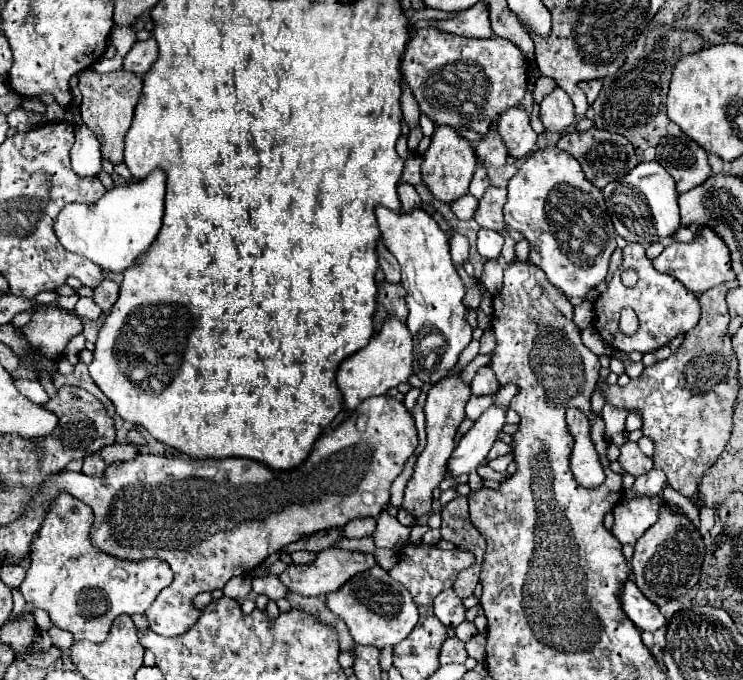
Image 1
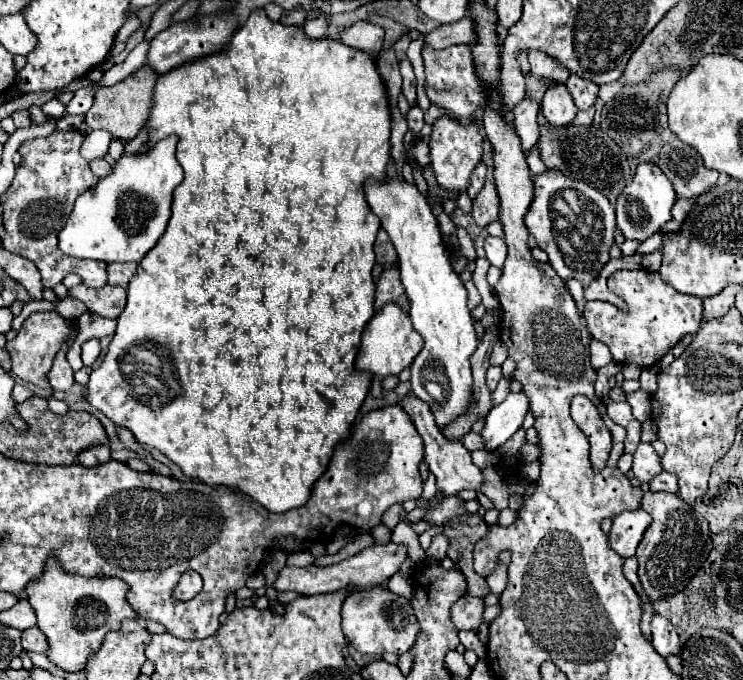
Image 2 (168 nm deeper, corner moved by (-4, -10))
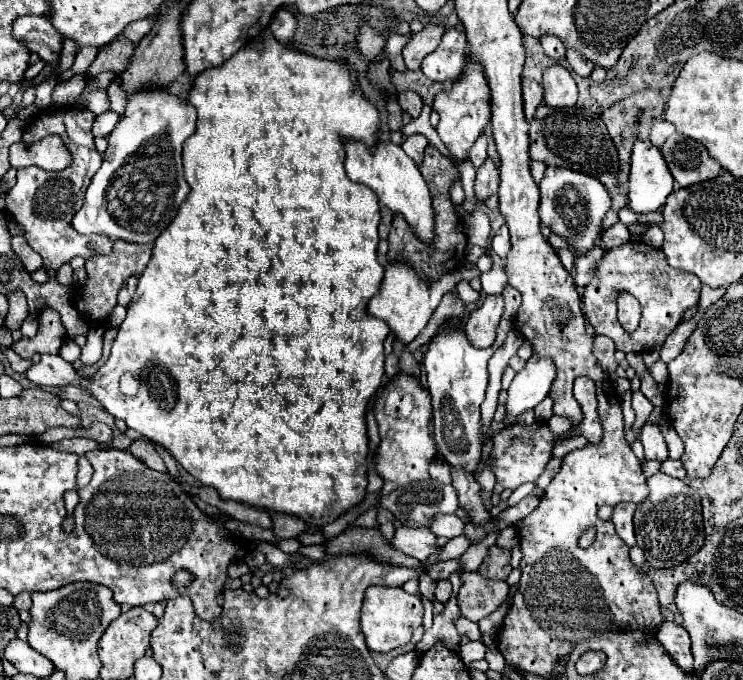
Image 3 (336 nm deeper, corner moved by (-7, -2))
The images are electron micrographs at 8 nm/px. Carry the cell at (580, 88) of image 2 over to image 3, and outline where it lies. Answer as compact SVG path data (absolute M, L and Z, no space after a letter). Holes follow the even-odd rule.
M569 50L567 52L567 60L569 60L569 64L571 64L571 68L579 74L579 76L583 76L583 78L587 78L589 74L591 74L591 70L595 68L595 64L591 62L591 60L587 60L581 52L577 52L577 50Z

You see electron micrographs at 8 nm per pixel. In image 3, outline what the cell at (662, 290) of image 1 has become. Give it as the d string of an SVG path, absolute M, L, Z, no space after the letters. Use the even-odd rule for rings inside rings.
M631 240L623 246L607 250L601 258L595 278L585 286L583 312L595 328L595 334L609 336L615 342L617 350L625 354L645 354L651 350L653 344L663 344L663 340L677 328L685 310L699 302L699 292L701 282L697 280L697 276L679 268L671 268L661 250L653 250L641 240ZM621 292L629 292L631 296L635 296L643 310L641 324L631 334L627 334L617 322L617 298Z

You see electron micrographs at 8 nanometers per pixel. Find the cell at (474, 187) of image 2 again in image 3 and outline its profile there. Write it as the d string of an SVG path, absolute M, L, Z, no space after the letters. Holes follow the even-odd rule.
M481 134L469 152L469 160L473 162L475 168L479 168L485 162L485 158L487 158L487 138Z

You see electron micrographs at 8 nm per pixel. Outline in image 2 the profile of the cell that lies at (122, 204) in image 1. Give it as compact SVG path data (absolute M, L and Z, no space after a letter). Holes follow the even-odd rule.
M176 136L160 140L152 150L138 156L122 156L114 164L112 174L90 192L78 196L64 230L58 234L60 250L80 260L100 260L106 264L140 262L166 230L172 192L182 182L182 172L176 160Z

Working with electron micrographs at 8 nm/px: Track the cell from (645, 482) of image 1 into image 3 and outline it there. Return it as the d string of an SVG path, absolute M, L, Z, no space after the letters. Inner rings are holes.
M665 460L663 464L661 464L661 472L665 472L665 474L669 474L669 476L673 476L673 478L685 478L685 468L683 468L683 462L681 460Z

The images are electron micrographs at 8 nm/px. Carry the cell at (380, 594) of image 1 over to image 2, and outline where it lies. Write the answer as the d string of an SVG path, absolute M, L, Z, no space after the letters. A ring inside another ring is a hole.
M374 586L370 590L354 592L344 600L342 630L344 630L344 636L348 638L348 642L360 654L380 656L384 652L394 652L394 654L408 652L420 632L420 624L406 598L392 594L384 586Z

